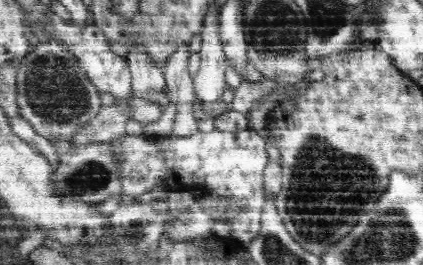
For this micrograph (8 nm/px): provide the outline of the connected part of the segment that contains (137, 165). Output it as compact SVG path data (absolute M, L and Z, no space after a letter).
M251 129L196 132L192 136L128 135L107 144L120 165L120 185L126 196L140 196L158 186L170 191L198 188L218 194L223 220L233 226L232 240L246 248L260 232L265 203L264 169L268 162L266 139Z

